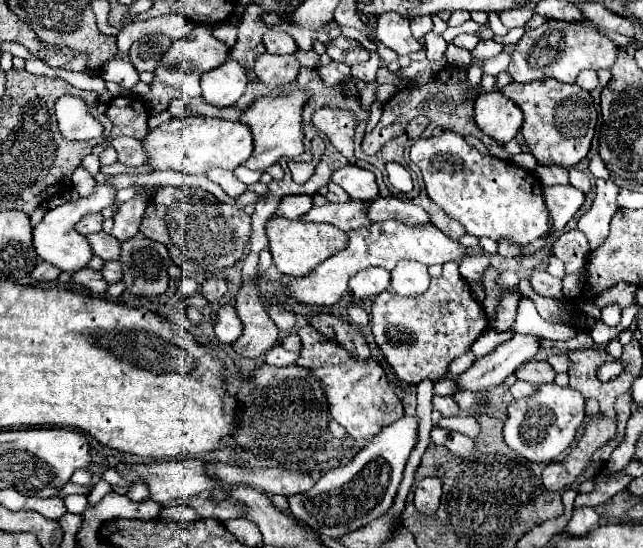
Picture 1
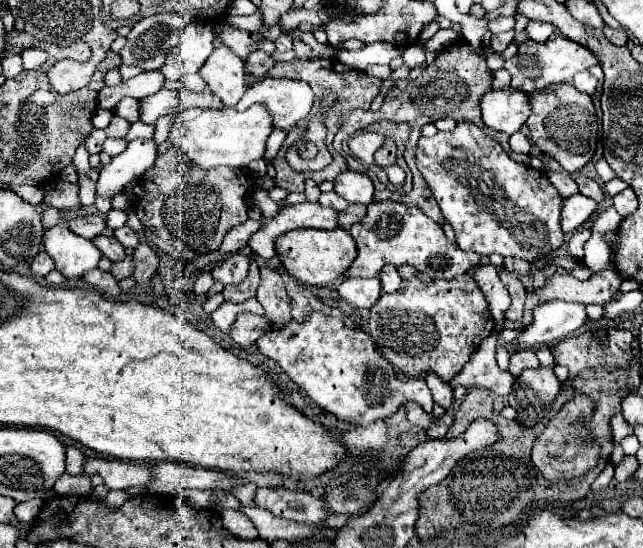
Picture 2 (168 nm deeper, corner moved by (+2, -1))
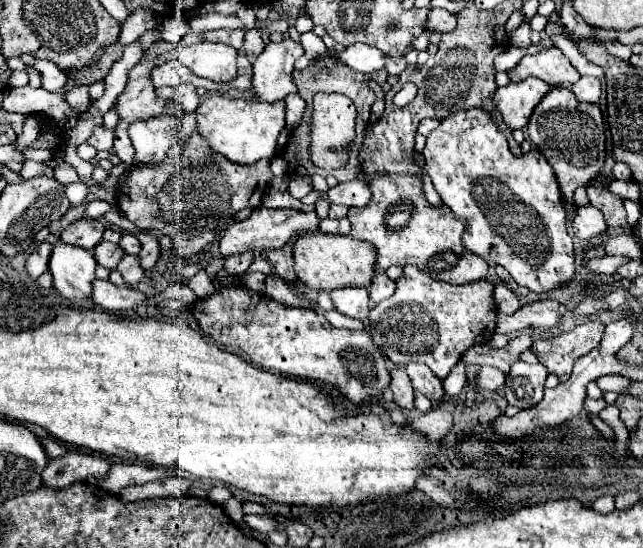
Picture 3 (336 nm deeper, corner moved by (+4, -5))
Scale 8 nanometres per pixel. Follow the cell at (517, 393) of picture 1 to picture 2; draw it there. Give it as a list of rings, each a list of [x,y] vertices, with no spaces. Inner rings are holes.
[[[492,332],[472,354],[470,362],[464,364],[464,370],[452,380],[452,388],[466,386],[466,388],[486,388],[494,394],[506,396],[512,390],[512,374],[504,372],[496,364],[496,346],[498,334]]]

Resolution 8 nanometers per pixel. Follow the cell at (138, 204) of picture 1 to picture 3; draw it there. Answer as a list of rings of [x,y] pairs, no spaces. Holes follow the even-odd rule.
[[[124,234],[124,236],[120,238],[120,246],[122,246],[122,250],[124,250],[126,254],[138,254],[138,252],[140,252],[140,242],[138,242],[138,238],[136,238],[136,236],[130,236],[130,234]]]

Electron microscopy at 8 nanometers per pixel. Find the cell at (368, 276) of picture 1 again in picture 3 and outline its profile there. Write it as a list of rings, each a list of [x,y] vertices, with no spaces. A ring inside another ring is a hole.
[[[338,288],[338,290],[332,290],[330,296],[332,296],[338,312],[342,312],[350,318],[358,318],[358,320],[368,318],[370,298],[368,298],[366,288]]]

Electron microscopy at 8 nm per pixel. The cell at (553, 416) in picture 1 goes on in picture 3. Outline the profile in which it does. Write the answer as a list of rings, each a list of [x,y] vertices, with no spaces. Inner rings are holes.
[[[518,360],[510,374],[506,376],[506,400],[512,406],[530,408],[542,402],[544,398],[544,384],[546,384],[548,370],[542,364],[526,364]]]

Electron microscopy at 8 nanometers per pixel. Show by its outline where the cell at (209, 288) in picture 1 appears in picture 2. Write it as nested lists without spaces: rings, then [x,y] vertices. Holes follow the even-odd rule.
[[[234,254],[234,256],[226,258],[222,264],[214,266],[212,276],[214,276],[214,280],[222,282],[224,286],[240,284],[248,274],[248,264],[250,264],[250,256]]]

